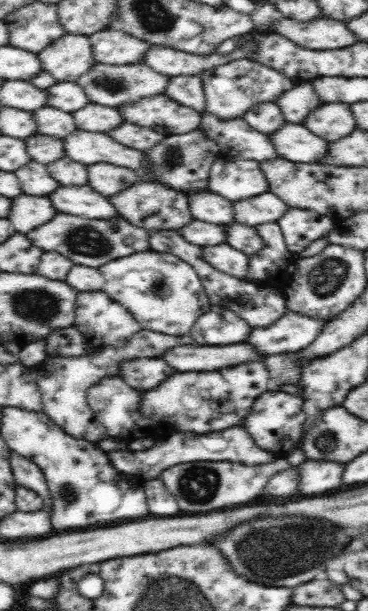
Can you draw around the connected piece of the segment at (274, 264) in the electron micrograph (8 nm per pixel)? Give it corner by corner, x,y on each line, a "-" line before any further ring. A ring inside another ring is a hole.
277,222
255,227
264,246
257,255
248,261
248,272
244,282
278,288
275,283
276,276
279,272
291,269
292,262
287,261
288,246
279,227

